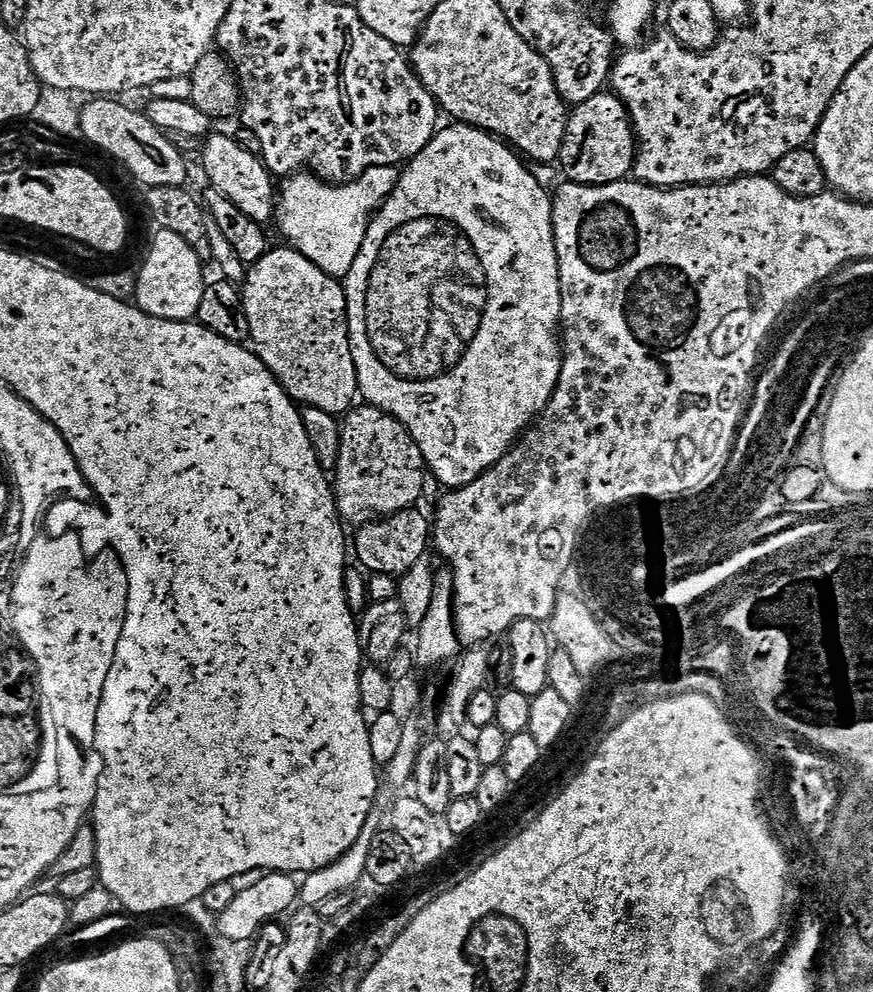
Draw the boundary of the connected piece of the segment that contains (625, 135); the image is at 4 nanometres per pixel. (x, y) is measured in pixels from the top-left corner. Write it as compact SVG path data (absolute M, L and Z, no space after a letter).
M599 92L571 109L558 164L563 175L574 184L613 184L633 175L636 132L632 129L628 107L615 92Z

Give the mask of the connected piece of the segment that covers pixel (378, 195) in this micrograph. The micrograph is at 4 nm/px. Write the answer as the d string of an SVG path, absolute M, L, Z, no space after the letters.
M395 167L368 168L348 184L328 183L308 170L299 171L279 185L274 224L288 239L285 240L287 247L295 248L310 258L310 262L326 274L343 278L347 276L350 266L354 266L358 250L362 250L362 242L373 216L395 190L398 181L400 172Z

